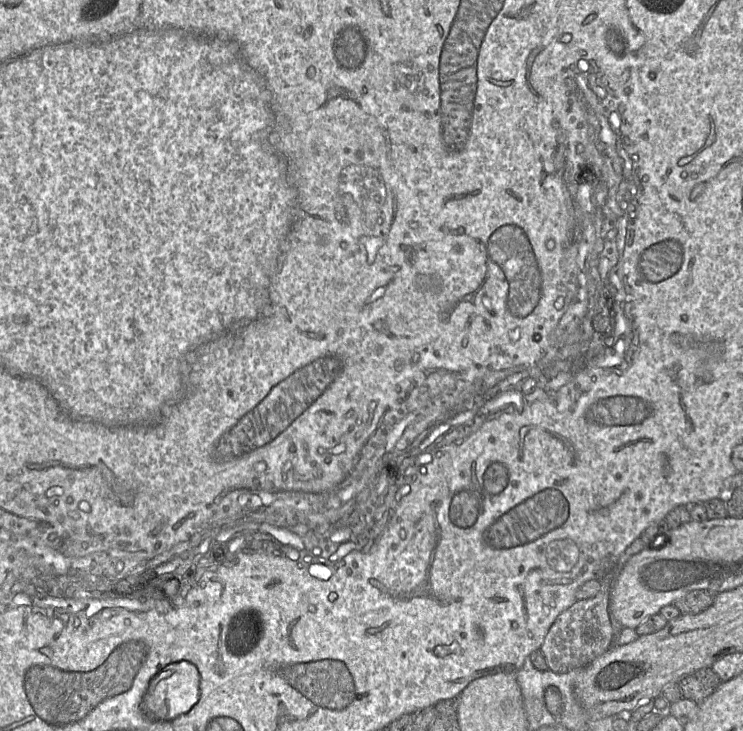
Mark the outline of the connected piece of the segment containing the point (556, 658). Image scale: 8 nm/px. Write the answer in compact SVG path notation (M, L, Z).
M611 571L601 580L601 589L596 596L577 600L556 618L540 648L550 671L562 674L586 667L614 646L614 629L609 612L609 596L613 578Z

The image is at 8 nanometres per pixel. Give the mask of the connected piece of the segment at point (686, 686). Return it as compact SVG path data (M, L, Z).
M703 668L684 676L677 684L682 698L699 704L717 689L721 680L711 668Z

